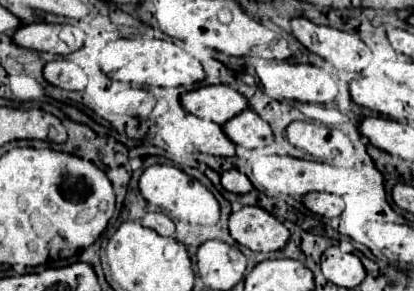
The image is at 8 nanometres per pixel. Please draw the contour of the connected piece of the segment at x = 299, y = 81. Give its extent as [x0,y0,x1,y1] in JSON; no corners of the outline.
[255,60,337,104]

